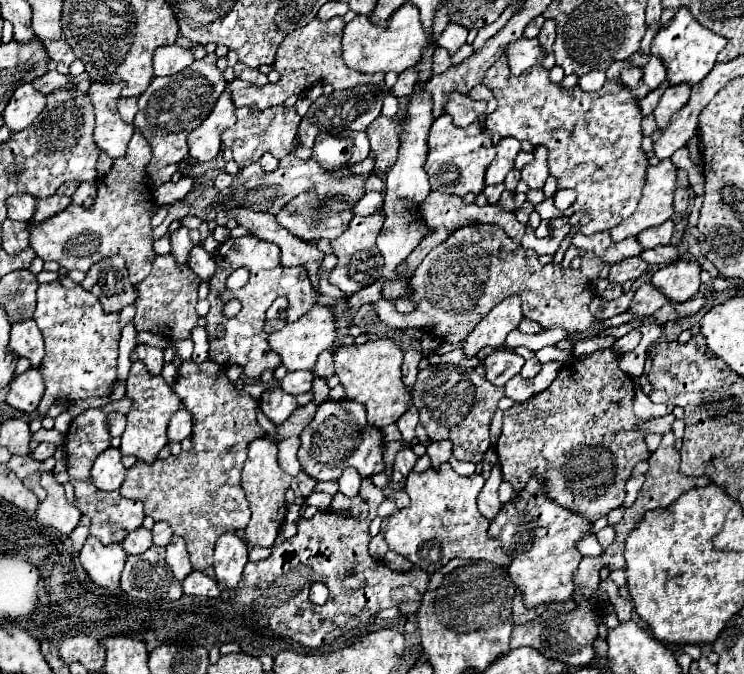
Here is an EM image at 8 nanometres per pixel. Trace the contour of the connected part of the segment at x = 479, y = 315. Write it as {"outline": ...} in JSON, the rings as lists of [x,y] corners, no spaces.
{"outline":[[[488,223],[460,227],[446,243],[432,249],[414,271],[412,287],[416,287],[416,295],[412,295],[412,301],[418,305],[416,311],[402,315],[392,303],[376,301],[372,305],[380,321],[396,329],[416,327],[428,331],[446,343],[462,343],[488,311],[510,295],[518,295],[522,299],[523,316],[538,321],[544,329],[562,327],[568,331],[586,331],[596,321],[588,311],[594,295],[580,269],[540,265],[536,251],[524,249],[502,227]]]}

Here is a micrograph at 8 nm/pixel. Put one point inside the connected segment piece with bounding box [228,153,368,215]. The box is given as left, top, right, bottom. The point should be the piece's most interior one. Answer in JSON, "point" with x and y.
{"point":[252,188]}

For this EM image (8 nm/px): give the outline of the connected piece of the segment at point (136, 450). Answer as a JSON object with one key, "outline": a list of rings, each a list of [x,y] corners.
{"outline":[[[134,361],[130,367],[130,375],[126,381],[126,397],[132,401],[132,407],[128,411],[128,425],[122,433],[122,455],[134,455],[144,463],[154,463],[160,449],[168,445],[168,421],[174,415],[176,409],[180,409],[182,401],[174,395],[174,391],[168,387],[168,383],[162,379],[162,375],[148,375],[142,361]]]}

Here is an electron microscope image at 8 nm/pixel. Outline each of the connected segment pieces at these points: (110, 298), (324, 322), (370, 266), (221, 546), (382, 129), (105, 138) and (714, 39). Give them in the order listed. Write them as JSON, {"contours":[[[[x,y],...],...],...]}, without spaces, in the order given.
{"contours":[[[[114,259],[94,263],[80,285],[94,293],[108,313],[122,311],[138,297],[136,287],[128,279],[128,271],[120,271],[120,259],[118,263]]],[[[316,305],[300,321],[288,323],[284,329],[270,333],[270,347],[280,355],[282,365],[288,371],[296,371],[296,369],[308,369],[310,371],[310,369],[314,369],[318,355],[334,345],[334,339],[336,339],[334,323],[336,323],[336,319],[332,315],[332,309],[324,307],[324,305]]],[[[374,213],[368,217],[360,217],[356,215],[348,227],[348,231],[344,231],[344,235],[340,235],[338,239],[332,241],[332,249],[338,257],[338,265],[332,269],[330,275],[330,283],[340,287],[346,295],[354,295],[356,291],[376,283],[380,279],[380,271],[384,265],[384,259],[376,247],[376,237],[382,229],[384,223],[384,215],[382,213]]],[[[234,533],[220,535],[214,549],[214,571],[218,585],[228,589],[238,587],[246,563],[248,563],[246,543]]],[[[380,115],[366,129],[366,135],[370,139],[370,147],[372,147],[372,151],[376,151],[376,165],[374,165],[376,175],[390,171],[392,163],[396,161],[396,151],[400,147],[400,139],[398,139],[400,137],[400,123],[402,121]]],[[[92,83],[88,91],[88,97],[94,103],[96,111],[96,145],[112,159],[120,159],[126,155],[128,141],[134,135],[134,125],[116,115],[122,87],[122,83]]],[[[682,7],[680,11],[676,11],[674,19],[666,27],[662,27],[658,31],[658,35],[654,37],[652,47],[650,47],[650,55],[658,57],[664,63],[670,85],[680,85],[680,83],[696,85],[712,71],[712,67],[716,65],[716,55],[724,49],[724,45],[726,45],[724,37],[702,27],[692,17],[692,13]]]]}

